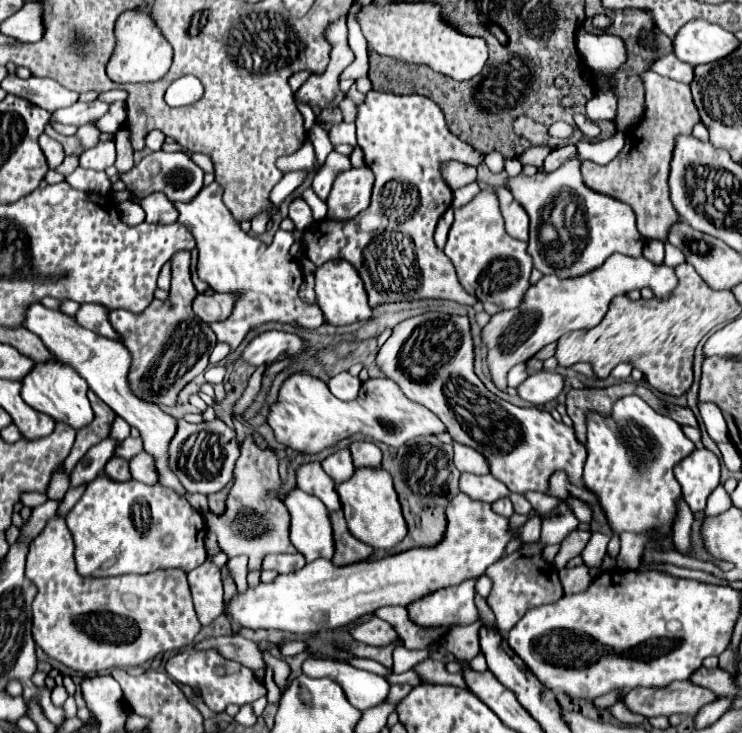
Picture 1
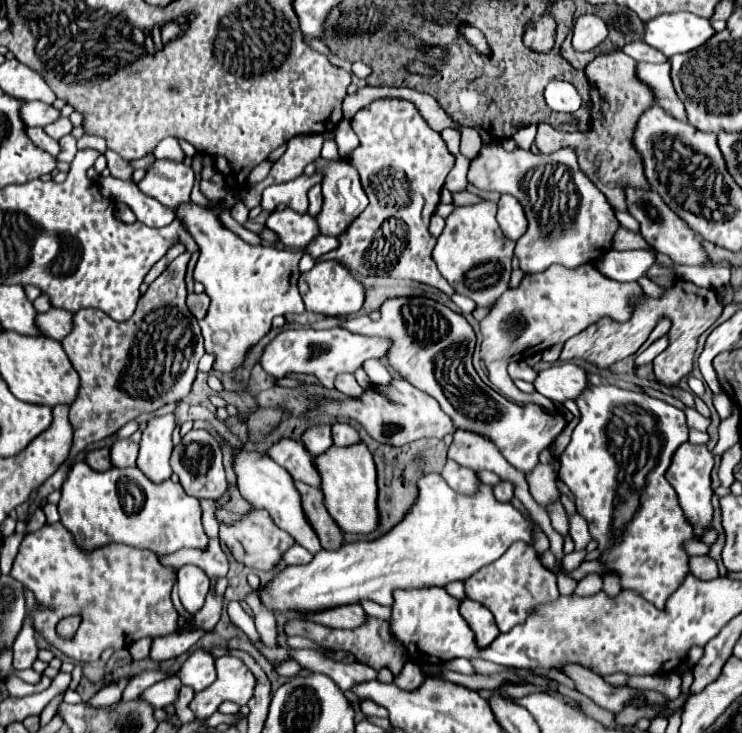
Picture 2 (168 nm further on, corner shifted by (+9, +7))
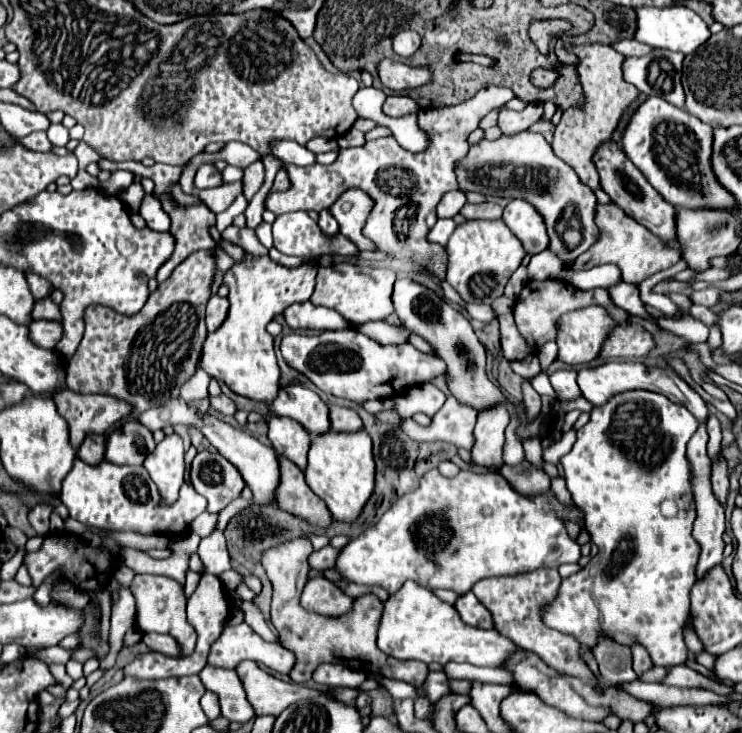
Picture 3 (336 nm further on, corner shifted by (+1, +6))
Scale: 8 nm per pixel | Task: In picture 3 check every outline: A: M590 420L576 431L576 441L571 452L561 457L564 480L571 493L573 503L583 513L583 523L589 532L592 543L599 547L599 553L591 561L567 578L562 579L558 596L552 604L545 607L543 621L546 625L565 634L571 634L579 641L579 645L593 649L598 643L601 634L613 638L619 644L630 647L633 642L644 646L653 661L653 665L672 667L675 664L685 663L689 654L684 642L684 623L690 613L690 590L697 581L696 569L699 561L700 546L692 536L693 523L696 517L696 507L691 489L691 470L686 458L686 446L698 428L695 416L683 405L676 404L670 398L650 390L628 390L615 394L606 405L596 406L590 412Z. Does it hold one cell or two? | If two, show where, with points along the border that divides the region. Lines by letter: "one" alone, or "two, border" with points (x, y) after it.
A: one

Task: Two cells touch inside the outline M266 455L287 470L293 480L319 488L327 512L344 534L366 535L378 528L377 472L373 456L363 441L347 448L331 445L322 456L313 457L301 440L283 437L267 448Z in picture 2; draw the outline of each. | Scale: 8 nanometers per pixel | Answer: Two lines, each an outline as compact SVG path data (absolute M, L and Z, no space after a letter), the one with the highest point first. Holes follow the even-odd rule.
M283 437L267 448L266 455L287 470L293 480L313 487L320 486L320 475L315 469L313 456L307 452L301 440Z
M363 441L347 448L331 445L322 456L313 457L313 463L320 475L318 488L323 493L327 512L341 531L364 535L374 532L379 522L377 472L367 445Z

